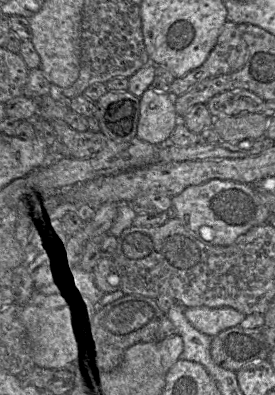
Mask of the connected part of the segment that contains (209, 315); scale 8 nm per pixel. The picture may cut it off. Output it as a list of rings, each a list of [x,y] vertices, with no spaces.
[[[207,306],[184,308],[184,314],[190,324],[201,333],[211,337],[234,326],[238,326],[246,317],[232,307],[210,308]]]

